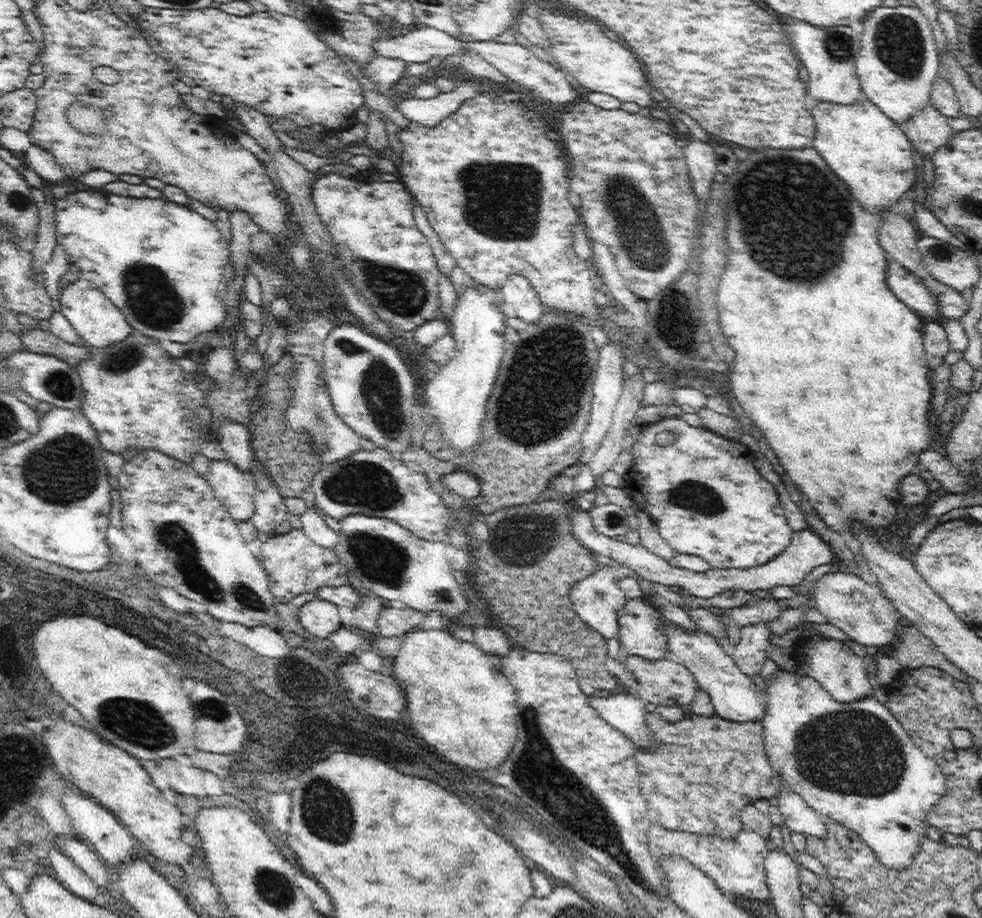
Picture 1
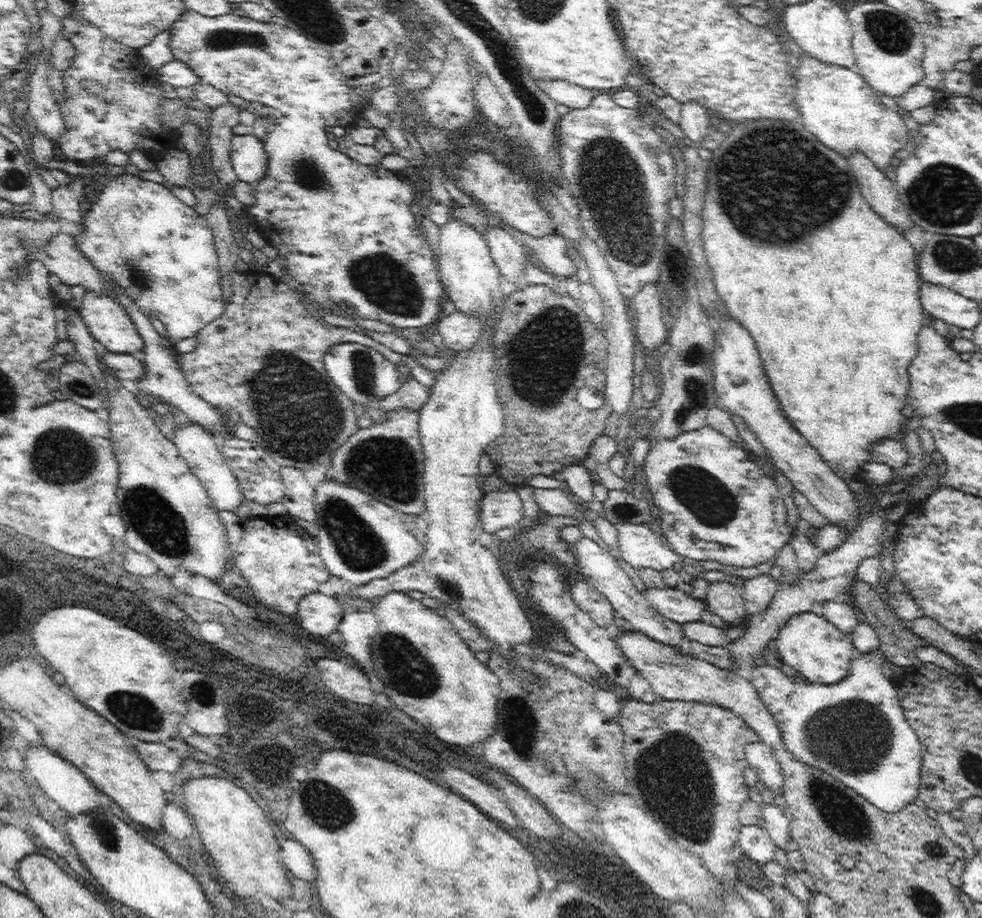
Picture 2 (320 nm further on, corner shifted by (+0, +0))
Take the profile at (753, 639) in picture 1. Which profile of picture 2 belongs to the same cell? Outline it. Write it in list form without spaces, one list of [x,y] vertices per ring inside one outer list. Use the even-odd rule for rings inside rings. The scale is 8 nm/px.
[[[766,574],[745,579],[741,589],[745,602],[745,611],[749,621],[754,616],[760,616],[762,612],[768,610],[773,596],[779,588],[777,581],[769,574]]]

